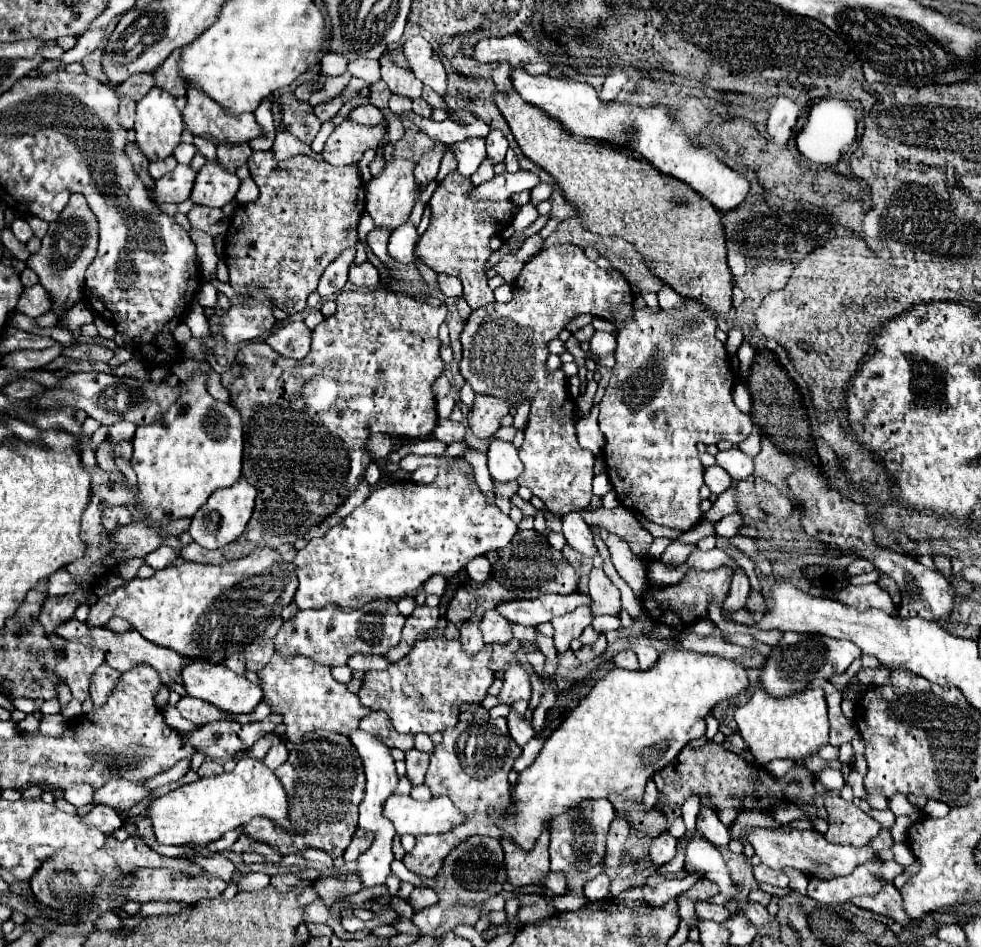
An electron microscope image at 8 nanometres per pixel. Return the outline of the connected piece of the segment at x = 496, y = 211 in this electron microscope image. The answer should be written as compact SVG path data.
M459 171L449 173L445 181L439 183L429 201L431 223L415 247L415 257L423 259L437 273L459 277L463 283L463 299L469 303L471 309L477 309L495 301L485 275L485 265L491 255L489 239L511 225L517 211L517 203L511 199L475 201L471 197L473 187L475 185L471 183L471 179L463 177Z

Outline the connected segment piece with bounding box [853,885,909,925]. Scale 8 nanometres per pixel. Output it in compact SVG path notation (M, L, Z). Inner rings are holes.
M885 885L875 897L871 897L871 895L867 895L867 897L855 897L853 903L857 907L869 909L873 913L893 917L901 925L907 925L907 921L909 921L909 917L903 911L903 899L901 899L899 891L893 885Z

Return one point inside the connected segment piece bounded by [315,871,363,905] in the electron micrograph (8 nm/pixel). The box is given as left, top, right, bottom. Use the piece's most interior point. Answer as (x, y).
(329, 888)

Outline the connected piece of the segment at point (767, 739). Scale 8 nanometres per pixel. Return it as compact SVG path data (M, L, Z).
M757 687L753 697L735 711L735 721L741 737L749 745L749 751L763 765L773 759L791 759L801 763L829 741L827 701L823 689L819 687L787 697L771 697L763 687Z

